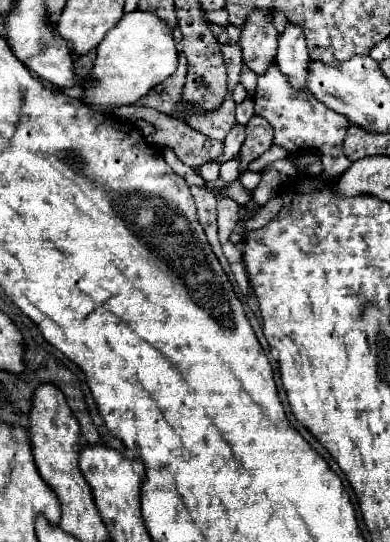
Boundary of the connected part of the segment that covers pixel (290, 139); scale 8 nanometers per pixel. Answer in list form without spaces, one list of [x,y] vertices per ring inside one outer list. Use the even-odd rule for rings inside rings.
[[[272,64],[266,70],[266,74],[258,78],[258,88],[256,88],[256,96],[254,96],[254,114],[262,116],[270,122],[270,126],[274,128],[274,144],[288,150],[288,154],[294,154],[300,148],[320,150],[321,177],[334,180],[334,178],[342,176],[344,170],[352,164],[342,154],[342,142],[344,142],[346,128],[350,126],[350,122],[344,116],[330,112],[330,108],[326,108],[322,102],[318,102],[308,90],[294,90],[288,84],[288,78],[278,70],[276,64]]]

